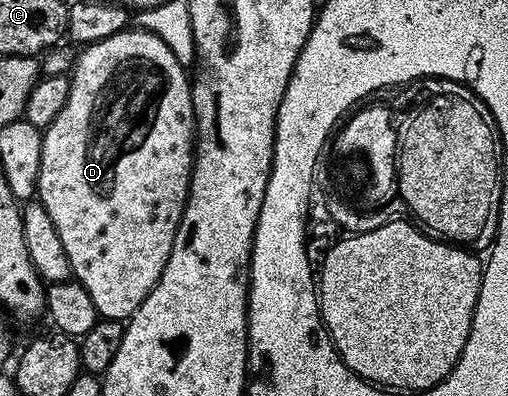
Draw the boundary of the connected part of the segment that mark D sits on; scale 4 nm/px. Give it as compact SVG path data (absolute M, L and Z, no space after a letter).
M126 30L111 34L111 38L103 38L94 44L86 44L77 53L77 61L69 76L69 97L59 110L55 122L51 122L44 129L43 158L39 166L39 182L37 196L39 202L51 214L51 222L59 230L59 238L63 238L63 250L71 262L73 276L91 294L91 302L95 302L98 317L106 320L128 321L129 317L139 310L139 306L151 294L151 290L159 282L163 270L167 266L167 258L173 249L177 227L189 201L189 180L193 176L193 162L195 159L195 117L193 114L193 89L190 77L187 75L186 65L181 64L167 50L163 38L155 38L150 32Z

